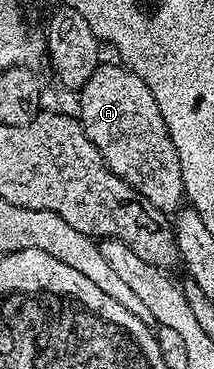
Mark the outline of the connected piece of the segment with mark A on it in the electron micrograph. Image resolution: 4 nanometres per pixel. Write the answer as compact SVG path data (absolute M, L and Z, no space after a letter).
M102 64L98 66L87 84L78 92L78 98L80 98L79 120L91 143L104 157L104 163L123 182L129 182L141 196L150 200L150 204L154 204L154 208L158 208L163 214L175 215L185 205L186 199L184 197L184 181L180 175L178 152L174 148L172 137L166 128L166 120L158 108L158 100L154 100L153 93L150 92L146 83L137 74L125 69L123 65L115 65Z

